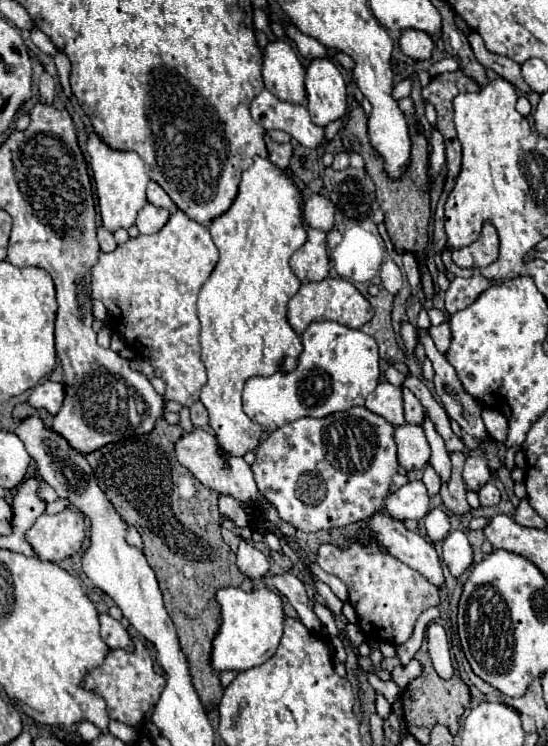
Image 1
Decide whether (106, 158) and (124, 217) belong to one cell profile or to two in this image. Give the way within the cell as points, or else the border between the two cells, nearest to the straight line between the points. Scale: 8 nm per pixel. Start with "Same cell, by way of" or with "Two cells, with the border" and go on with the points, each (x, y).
Same cell, by way of (122, 203)

